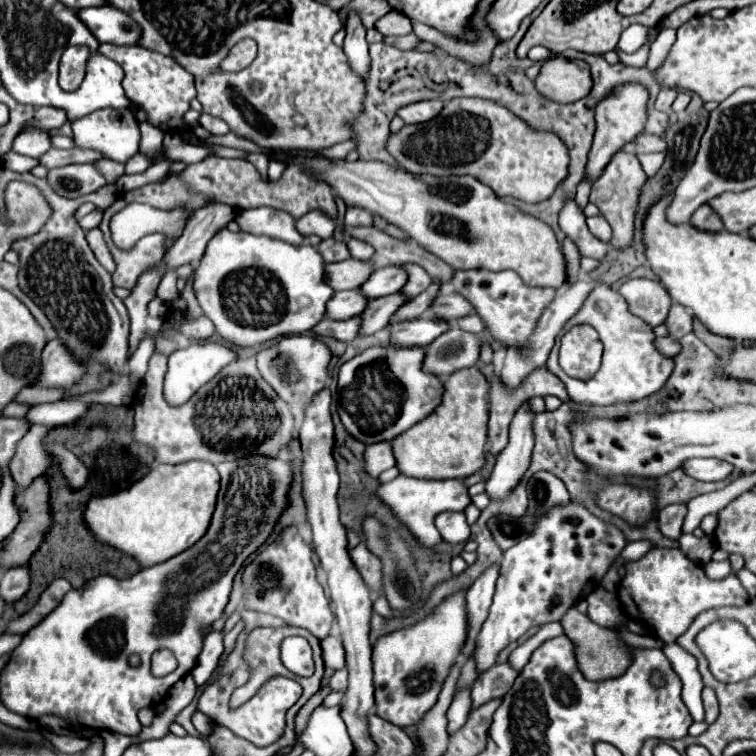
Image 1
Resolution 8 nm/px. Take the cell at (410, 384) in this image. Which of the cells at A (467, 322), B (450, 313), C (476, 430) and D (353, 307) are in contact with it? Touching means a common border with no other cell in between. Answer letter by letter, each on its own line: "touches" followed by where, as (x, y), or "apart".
A: apart
B: apart
C: touches (427, 415)
D: apart

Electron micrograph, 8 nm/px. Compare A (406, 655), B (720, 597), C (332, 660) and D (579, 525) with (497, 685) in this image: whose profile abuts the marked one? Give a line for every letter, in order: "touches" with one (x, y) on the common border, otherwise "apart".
A: apart
B: apart
C: apart
D: touches (486, 670)

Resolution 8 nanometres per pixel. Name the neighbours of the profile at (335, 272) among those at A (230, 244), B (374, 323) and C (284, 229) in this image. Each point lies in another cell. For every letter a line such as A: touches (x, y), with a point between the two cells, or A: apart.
A: touches (326, 279)
B: apart
C: apart

